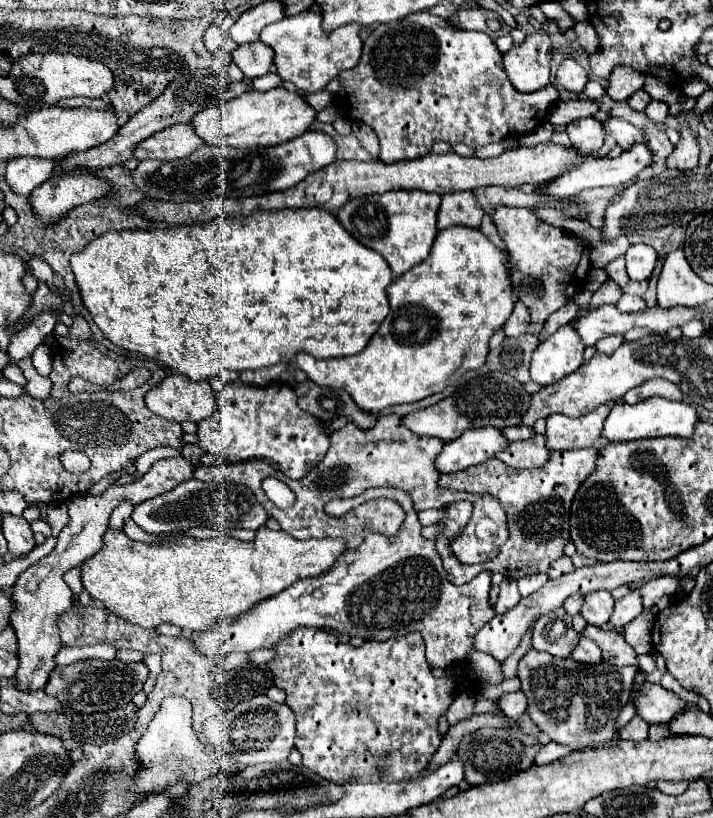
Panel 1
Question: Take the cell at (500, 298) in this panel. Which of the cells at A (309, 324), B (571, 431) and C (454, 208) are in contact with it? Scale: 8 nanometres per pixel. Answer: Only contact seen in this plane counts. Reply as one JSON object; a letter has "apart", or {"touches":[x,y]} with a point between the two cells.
{"A":{"touches":[363,348]},"B":"apart","C":{"touches":[459,224]}}

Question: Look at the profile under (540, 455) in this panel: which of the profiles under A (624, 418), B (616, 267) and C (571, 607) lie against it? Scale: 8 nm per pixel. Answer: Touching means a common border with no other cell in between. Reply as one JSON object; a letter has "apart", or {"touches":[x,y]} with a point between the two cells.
{"A":"apart","B":"apart","C":"apart"}

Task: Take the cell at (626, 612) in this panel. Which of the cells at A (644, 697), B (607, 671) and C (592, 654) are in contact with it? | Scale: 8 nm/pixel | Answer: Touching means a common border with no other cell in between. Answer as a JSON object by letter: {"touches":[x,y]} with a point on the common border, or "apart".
{"A":"apart","B":"apart","C":"apart"}

